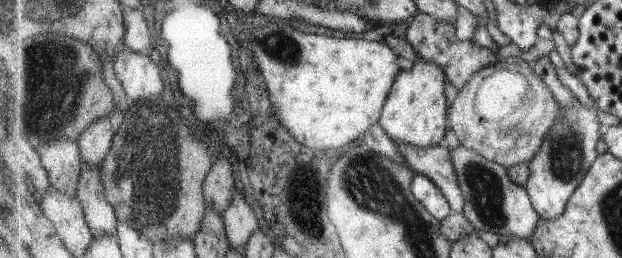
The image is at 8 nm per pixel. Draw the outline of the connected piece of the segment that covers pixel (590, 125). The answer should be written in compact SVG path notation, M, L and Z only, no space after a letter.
M575 99L570 108L560 106L560 118L548 132L540 152L529 163L530 178L525 187L542 219L556 220L566 212L570 196L582 184L586 173L600 156L596 152L596 144L603 138L603 134L600 134L601 124L598 123L596 113L592 109Z

